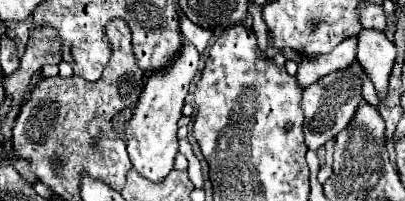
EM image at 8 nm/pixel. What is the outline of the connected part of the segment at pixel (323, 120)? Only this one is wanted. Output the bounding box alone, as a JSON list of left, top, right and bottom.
[302,70,362,150]

